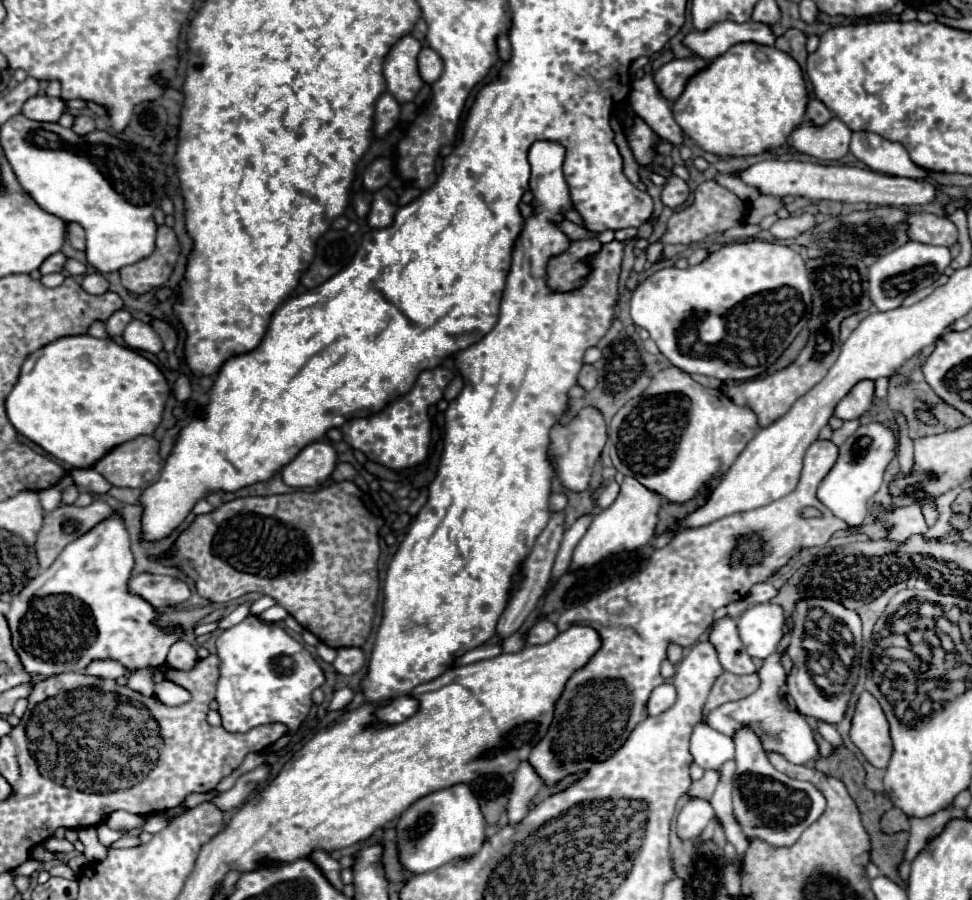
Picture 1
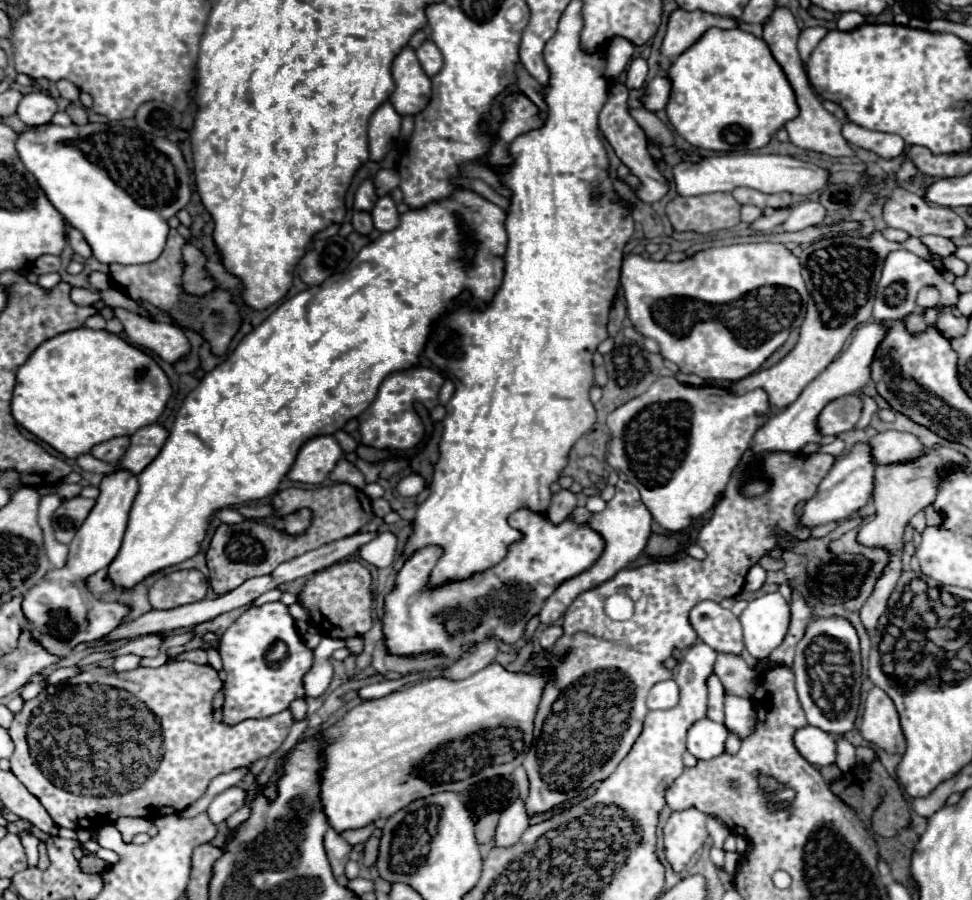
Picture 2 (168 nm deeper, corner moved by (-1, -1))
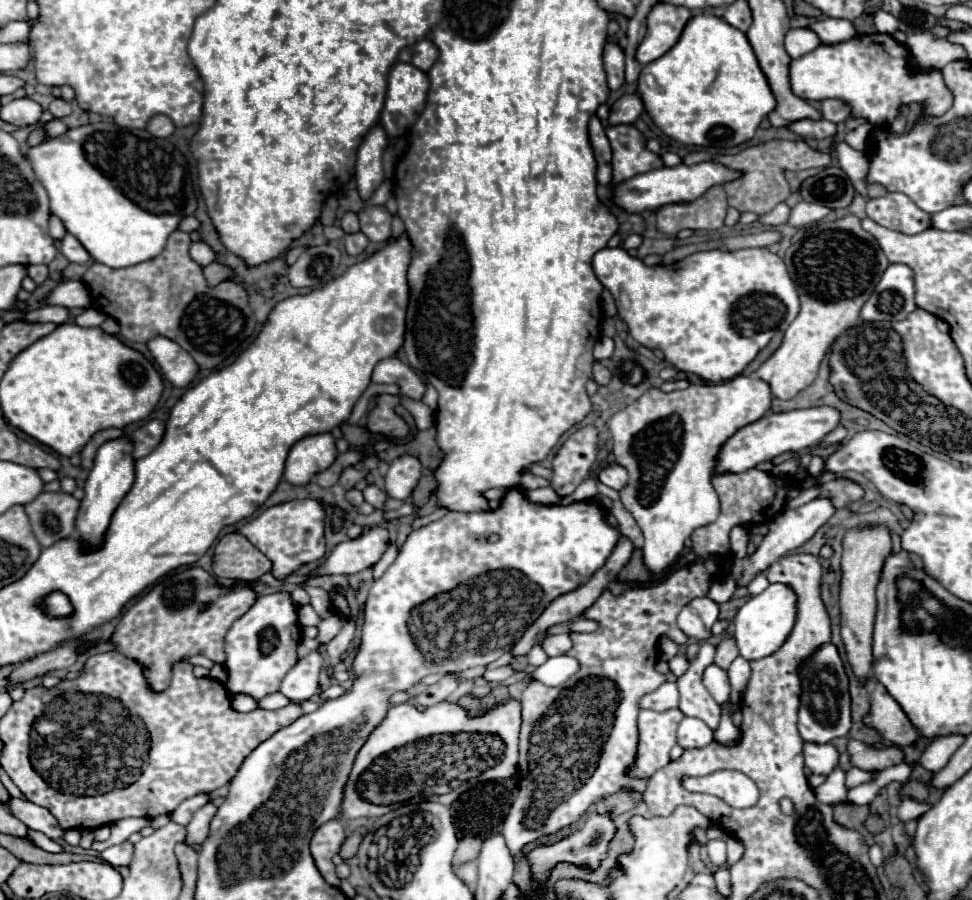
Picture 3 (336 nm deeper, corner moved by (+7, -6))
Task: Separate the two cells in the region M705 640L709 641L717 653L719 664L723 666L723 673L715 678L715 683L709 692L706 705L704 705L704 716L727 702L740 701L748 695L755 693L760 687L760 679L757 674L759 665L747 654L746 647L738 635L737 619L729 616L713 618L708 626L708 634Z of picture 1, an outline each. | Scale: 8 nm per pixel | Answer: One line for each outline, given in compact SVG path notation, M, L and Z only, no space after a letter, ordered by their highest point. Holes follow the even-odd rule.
M729 616L713 618L705 640L713 645L724 671L738 675L758 672L759 665L747 654L746 647L738 635L737 619Z
M724 671L715 678L715 683L709 692L706 705L704 705L704 716L727 702L740 701L748 695L755 693L760 687L760 679L757 673L738 675Z

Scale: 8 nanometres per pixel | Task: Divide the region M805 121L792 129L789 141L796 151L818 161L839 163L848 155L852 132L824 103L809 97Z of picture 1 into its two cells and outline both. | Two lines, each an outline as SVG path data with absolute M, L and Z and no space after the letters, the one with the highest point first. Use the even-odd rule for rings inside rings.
M809 97L807 102L807 110L805 112L805 121L814 123L815 125L824 125L833 118L834 114L824 103L815 97Z
M833 116L824 125L804 121L800 126L795 126L789 141L805 157L839 163L848 155L851 137L851 129L841 119Z

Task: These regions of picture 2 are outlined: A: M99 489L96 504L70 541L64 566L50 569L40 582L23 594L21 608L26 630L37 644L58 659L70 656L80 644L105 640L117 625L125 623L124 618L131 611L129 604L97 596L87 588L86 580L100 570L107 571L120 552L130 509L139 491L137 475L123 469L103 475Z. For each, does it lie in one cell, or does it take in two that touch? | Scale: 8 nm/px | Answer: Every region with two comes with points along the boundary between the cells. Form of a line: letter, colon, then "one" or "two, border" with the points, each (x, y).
A: one

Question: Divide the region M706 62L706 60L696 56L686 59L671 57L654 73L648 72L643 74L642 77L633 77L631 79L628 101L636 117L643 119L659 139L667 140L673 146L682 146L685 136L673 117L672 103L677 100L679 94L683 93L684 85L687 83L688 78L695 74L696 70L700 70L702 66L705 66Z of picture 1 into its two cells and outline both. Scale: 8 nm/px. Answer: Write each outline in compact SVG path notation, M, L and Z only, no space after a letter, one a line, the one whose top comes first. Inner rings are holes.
M696 56L686 59L671 57L665 61L665 64L653 73L653 81L661 97L664 97L670 104L674 103L679 94L683 93L688 78L695 74L696 70L705 66L706 62Z
M653 73L631 79L628 101L636 117L643 119L659 139L667 140L673 146L683 145L685 136L673 117L672 104L661 97Z

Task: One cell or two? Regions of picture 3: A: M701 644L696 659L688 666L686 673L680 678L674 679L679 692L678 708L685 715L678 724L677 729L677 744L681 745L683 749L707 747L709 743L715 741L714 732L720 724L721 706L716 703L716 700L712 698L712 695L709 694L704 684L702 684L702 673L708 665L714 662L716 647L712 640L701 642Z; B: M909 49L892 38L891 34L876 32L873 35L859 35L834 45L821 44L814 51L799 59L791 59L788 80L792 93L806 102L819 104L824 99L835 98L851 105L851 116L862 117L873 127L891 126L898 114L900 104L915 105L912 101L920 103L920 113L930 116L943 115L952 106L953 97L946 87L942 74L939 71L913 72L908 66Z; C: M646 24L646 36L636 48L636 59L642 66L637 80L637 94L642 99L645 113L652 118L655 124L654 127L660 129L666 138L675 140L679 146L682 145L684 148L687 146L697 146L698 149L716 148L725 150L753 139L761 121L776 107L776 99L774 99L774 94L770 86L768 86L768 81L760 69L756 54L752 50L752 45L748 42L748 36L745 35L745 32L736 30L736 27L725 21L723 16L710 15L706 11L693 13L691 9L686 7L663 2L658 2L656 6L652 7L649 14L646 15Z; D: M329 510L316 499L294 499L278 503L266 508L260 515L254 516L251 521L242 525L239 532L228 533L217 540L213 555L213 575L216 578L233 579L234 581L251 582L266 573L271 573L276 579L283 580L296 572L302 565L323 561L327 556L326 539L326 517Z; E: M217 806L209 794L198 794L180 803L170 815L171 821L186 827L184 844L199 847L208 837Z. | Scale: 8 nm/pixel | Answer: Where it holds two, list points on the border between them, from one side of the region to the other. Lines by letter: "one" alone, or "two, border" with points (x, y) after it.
A: two, border (685, 716), (696, 716), (714, 730)
B: one
C: two, border (693, 13), (681, 29), (675, 43), (660, 56), (642, 66)
D: two, border (239, 531), (268, 559), (270, 571)
E: two, border (210, 801), (199, 808), (185, 826)

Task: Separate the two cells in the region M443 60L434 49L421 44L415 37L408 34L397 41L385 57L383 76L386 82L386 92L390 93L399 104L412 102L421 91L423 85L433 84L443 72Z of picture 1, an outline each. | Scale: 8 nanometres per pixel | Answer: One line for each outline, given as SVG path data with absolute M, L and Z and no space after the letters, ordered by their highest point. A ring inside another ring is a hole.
M408 34L397 41L385 57L383 76L386 92L399 104L412 102L424 83L418 70L418 55L423 44Z
M423 45L418 55L418 70L424 83L433 84L443 72L443 60L434 49Z

